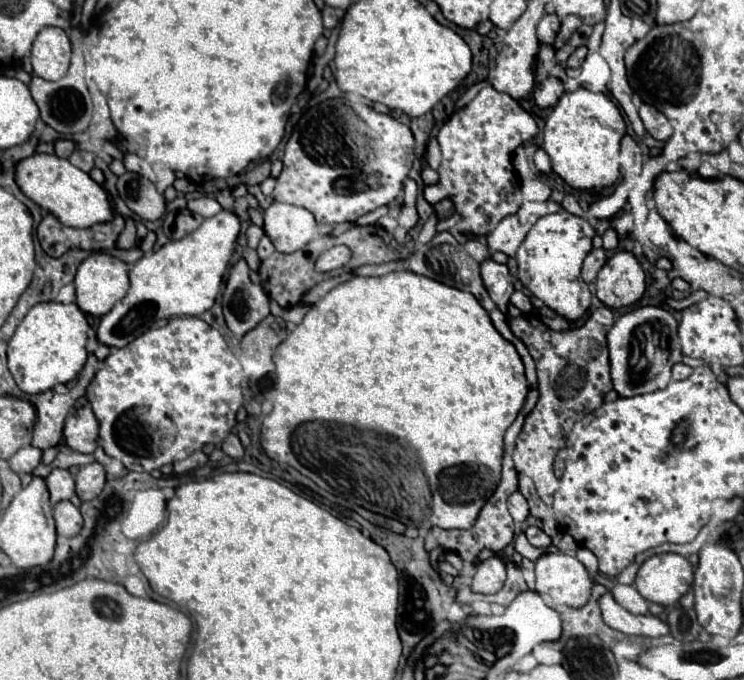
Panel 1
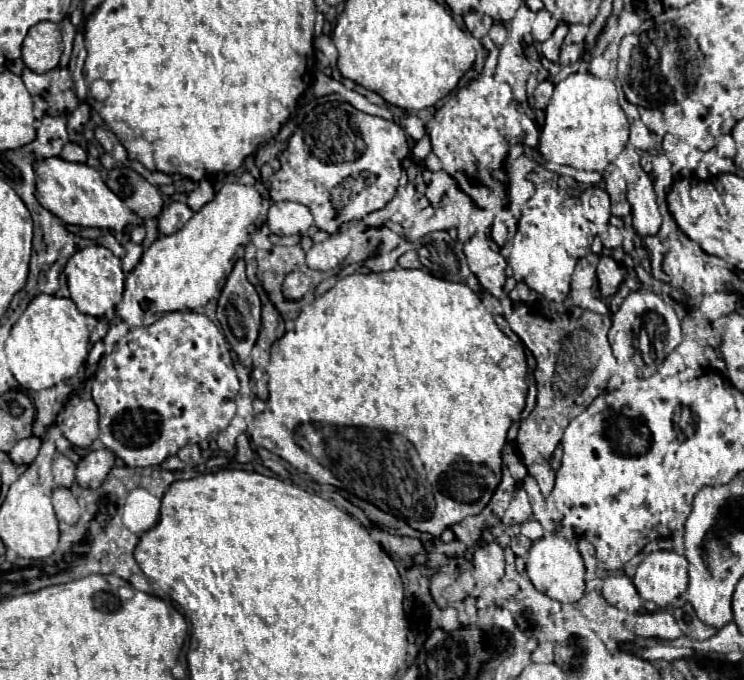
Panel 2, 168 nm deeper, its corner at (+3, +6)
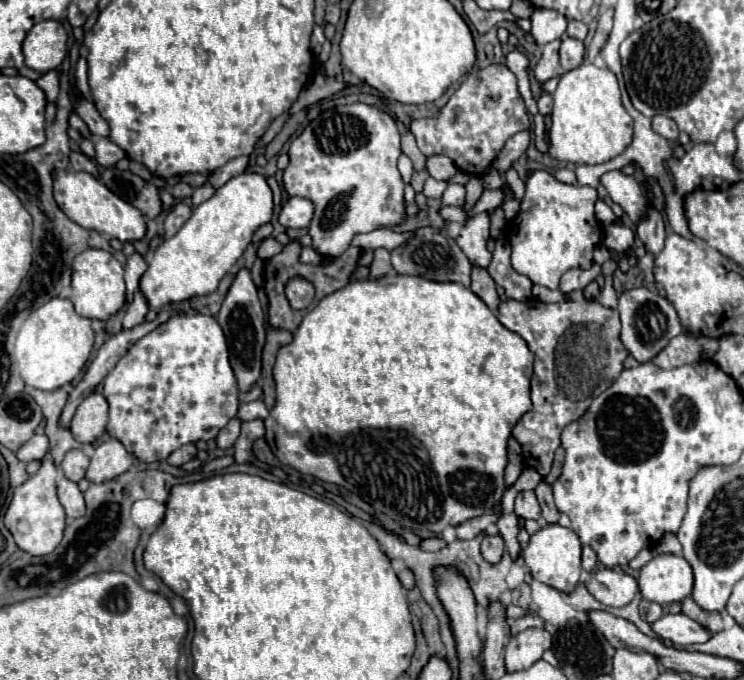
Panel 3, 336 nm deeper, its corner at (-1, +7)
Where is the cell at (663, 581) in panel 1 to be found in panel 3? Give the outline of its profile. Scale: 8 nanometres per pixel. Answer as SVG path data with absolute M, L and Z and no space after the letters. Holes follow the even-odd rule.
M656 555L640 569L640 593L644 599L670 605L692 593L694 577L690 563L680 555Z

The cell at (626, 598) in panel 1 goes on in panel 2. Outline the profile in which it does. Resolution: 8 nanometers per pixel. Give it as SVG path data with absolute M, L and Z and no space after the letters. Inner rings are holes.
M612 574L604 578L602 584L602 596L616 608L626 610L630 614L638 612L642 608L642 598L636 592L632 580L624 574Z

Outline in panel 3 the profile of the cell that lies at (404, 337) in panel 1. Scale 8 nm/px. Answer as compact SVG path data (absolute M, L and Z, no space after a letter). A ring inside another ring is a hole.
M384 275L376 281L350 281L346 287L326 295L300 323L292 343L280 347L274 363L276 383L276 405L264 419L266 443L272 453L300 473L314 475L322 481L336 483L362 497L378 513L394 519L406 529L426 529L442 533L448 525L460 525L468 519L486 515L502 499L506 489L504 467L506 467L506 441L518 423L518 419L532 409L530 379L534 356L520 335L508 331L498 317L486 307L486 303L472 293L468 287L458 283L438 283L424 277L412 275Z

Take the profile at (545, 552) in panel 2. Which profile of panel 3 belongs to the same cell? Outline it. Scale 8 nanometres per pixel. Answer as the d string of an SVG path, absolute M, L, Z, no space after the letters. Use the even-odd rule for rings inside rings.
M546 525L538 533L530 537L528 547L524 549L524 559L526 565L532 573L534 579L538 579L544 585L550 585L562 593L572 593L576 585L580 583L580 573L582 573L582 543L578 535L572 529L560 527L560 525Z

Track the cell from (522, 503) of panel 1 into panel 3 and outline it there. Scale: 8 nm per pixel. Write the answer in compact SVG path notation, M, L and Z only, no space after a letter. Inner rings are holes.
M522 491L522 493L518 493L514 513L516 513L520 519L534 519L534 521L540 519L540 505L538 505L538 501L536 501L534 491Z

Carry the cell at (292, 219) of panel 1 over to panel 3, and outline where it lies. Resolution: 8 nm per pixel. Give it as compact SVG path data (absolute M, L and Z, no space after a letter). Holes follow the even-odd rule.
M290 197L282 211L280 211L280 225L284 225L286 229L306 229L312 221L312 213L314 213L314 207L308 199L302 199L302 197Z

